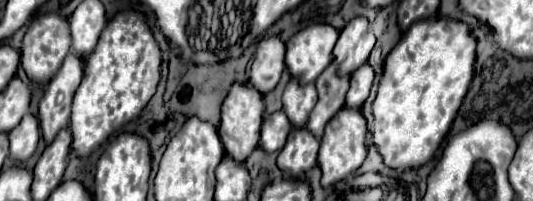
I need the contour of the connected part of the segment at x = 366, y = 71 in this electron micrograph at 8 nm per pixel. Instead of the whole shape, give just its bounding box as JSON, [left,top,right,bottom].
[345,65,373,109]

